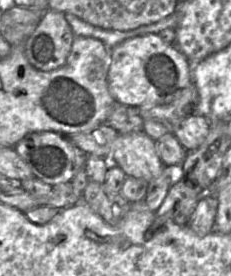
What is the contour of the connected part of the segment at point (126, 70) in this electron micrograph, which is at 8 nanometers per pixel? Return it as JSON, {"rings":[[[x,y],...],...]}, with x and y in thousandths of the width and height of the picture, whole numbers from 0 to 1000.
{"rings":[[[688,123],[550,141],[476,178],[476,196],[468,326],[519,377],[563,388],[727,377],[831,297],[831,232],[766,170],[719,159]]]}

